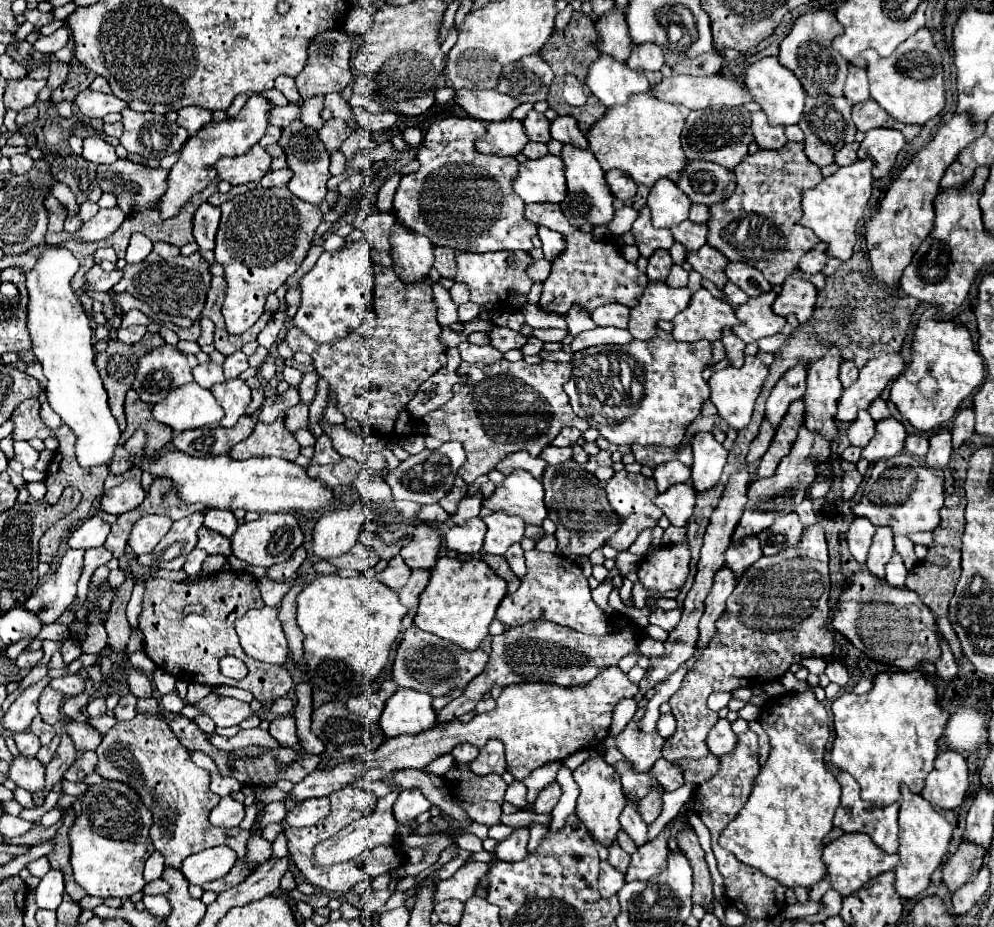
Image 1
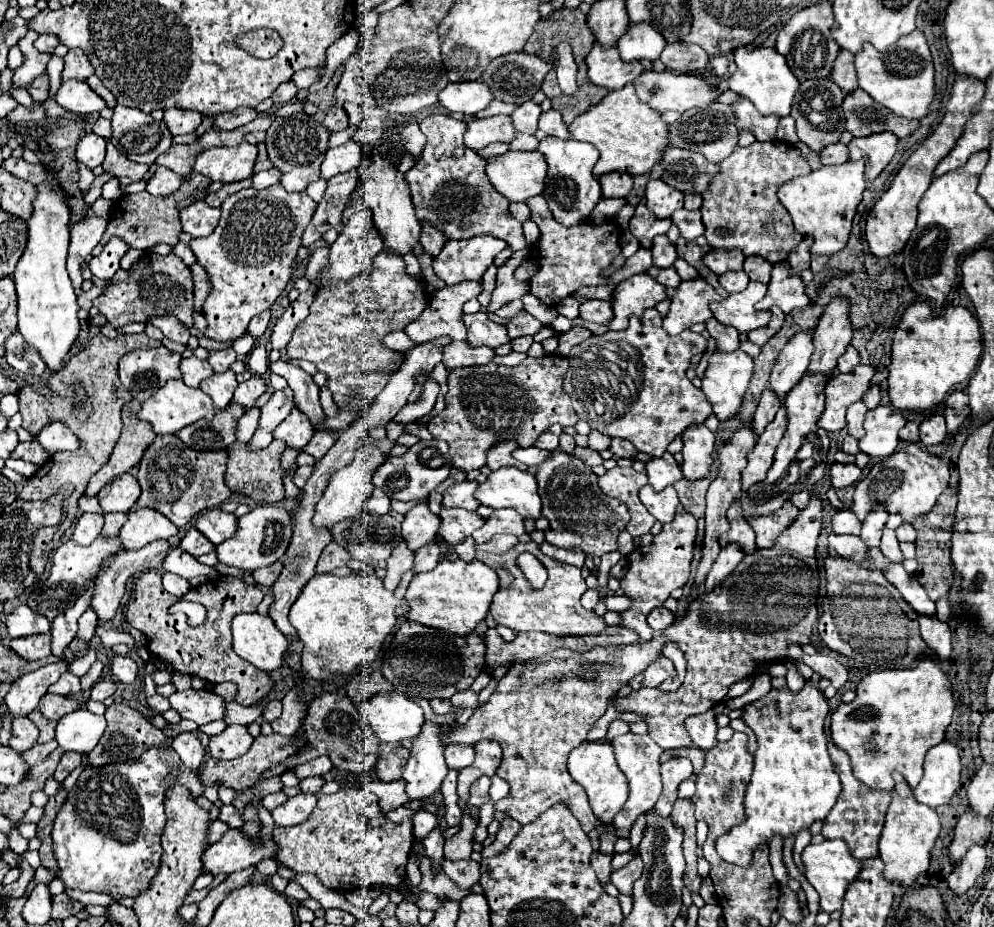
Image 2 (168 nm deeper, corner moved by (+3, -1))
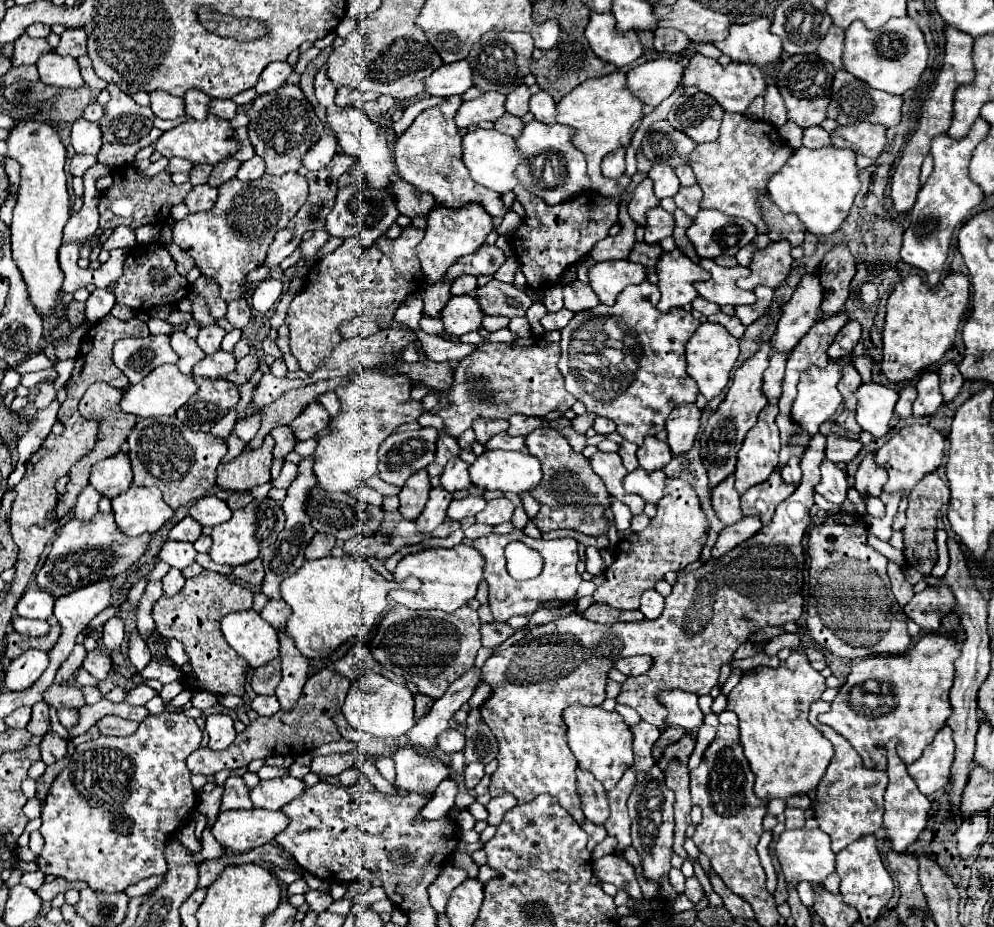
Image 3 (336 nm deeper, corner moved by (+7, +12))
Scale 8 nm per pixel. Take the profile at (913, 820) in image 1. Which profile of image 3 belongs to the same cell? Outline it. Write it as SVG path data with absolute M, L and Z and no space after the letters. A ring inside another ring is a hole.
M891 739L887 745L887 777L889 777L889 783L887 783L887 791L885 791L883 821L885 821L885 831L887 831L887 837L891 841L891 847L897 853L903 853L911 843L917 841L919 833L925 829L927 819L929 819L929 811L931 811L931 803L923 793L919 793L917 783L909 777L907 765L899 759L899 755L895 753L895 747L897 747L897 739Z

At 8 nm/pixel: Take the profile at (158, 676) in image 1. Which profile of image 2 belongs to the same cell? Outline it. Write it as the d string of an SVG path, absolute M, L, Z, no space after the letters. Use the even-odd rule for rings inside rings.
M189 688L185 692L175 692L169 696L169 702L171 708L181 714L181 718L193 720L199 726L213 720L223 720L227 714L225 700L219 694L207 690Z

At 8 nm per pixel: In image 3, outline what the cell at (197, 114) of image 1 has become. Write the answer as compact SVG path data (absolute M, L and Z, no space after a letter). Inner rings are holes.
M153 91L151 97L151 111L161 119L177 119L183 115L183 99L169 95L165 91Z

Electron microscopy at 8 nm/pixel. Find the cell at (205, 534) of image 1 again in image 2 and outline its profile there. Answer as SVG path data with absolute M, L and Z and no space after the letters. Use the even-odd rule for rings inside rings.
M191 528L191 530L185 534L185 538L181 540L179 548L183 548L185 552L189 552L189 554L193 554L193 556L203 556L203 554L215 550L215 546L213 546L197 528Z

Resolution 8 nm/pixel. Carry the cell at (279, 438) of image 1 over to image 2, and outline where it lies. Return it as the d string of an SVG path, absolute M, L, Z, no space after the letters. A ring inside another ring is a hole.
M233 442L227 452L229 452L229 462L227 462L227 472L225 472L225 482L233 492L241 492L253 500L261 500L267 504L275 504L285 500L285 486L283 486L283 468L281 468L281 454L287 448L285 442L271 442L263 450L251 450L247 442Z

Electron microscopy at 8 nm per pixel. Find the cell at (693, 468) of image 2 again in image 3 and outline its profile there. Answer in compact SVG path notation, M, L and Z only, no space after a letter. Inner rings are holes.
M695 403L673 407L665 421L667 443L673 453L685 453L693 447L695 435L699 431L699 419L701 411L695 407Z

